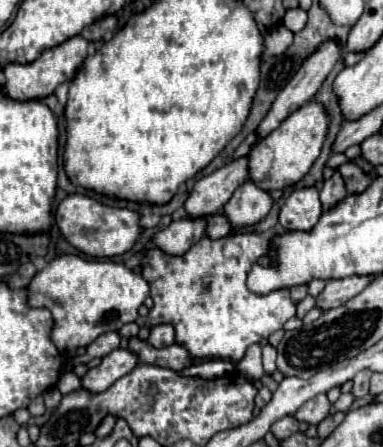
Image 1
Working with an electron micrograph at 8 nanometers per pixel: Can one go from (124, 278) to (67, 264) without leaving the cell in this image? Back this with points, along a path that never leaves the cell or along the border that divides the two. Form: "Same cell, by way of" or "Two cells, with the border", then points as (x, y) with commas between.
Same cell, by way of (103, 266), (77, 264)

